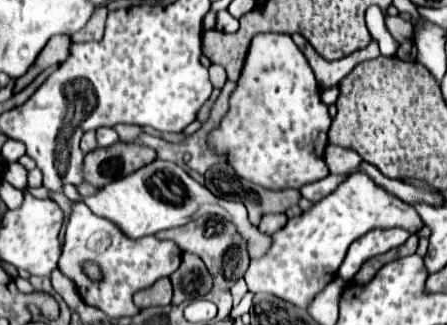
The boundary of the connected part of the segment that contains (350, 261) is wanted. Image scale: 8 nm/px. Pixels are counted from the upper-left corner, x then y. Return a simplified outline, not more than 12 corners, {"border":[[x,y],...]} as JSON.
{"border":[[376,228],[350,244],[338,268],[352,280],[360,266],[408,240],[402,228]]}

